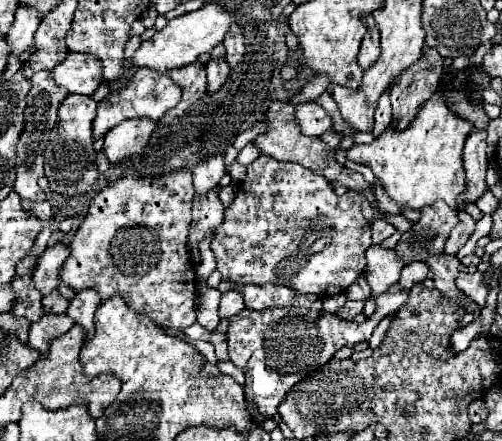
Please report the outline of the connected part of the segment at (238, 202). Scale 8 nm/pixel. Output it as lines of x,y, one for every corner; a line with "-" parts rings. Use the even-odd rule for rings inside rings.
260,156
258,160
254,160
252,164
248,164
248,174
244,178
244,182
240,184
234,202
224,210
224,222
222,226
216,230
214,238
212,238
212,254
218,262
218,270
222,274
222,280
230,280
230,282
238,282
238,284
280,284
280,286
288,286
300,294
318,294
322,298
334,296
334,294
342,294
358,276
364,274
366,268
366,250
372,246
372,230
370,230
370,220
366,220
362,216
362,196
356,192
346,192
344,196
336,196
334,190
330,188
328,180
314,174
312,170
306,170
304,166
298,164
288,164
288,162
278,162
272,156

